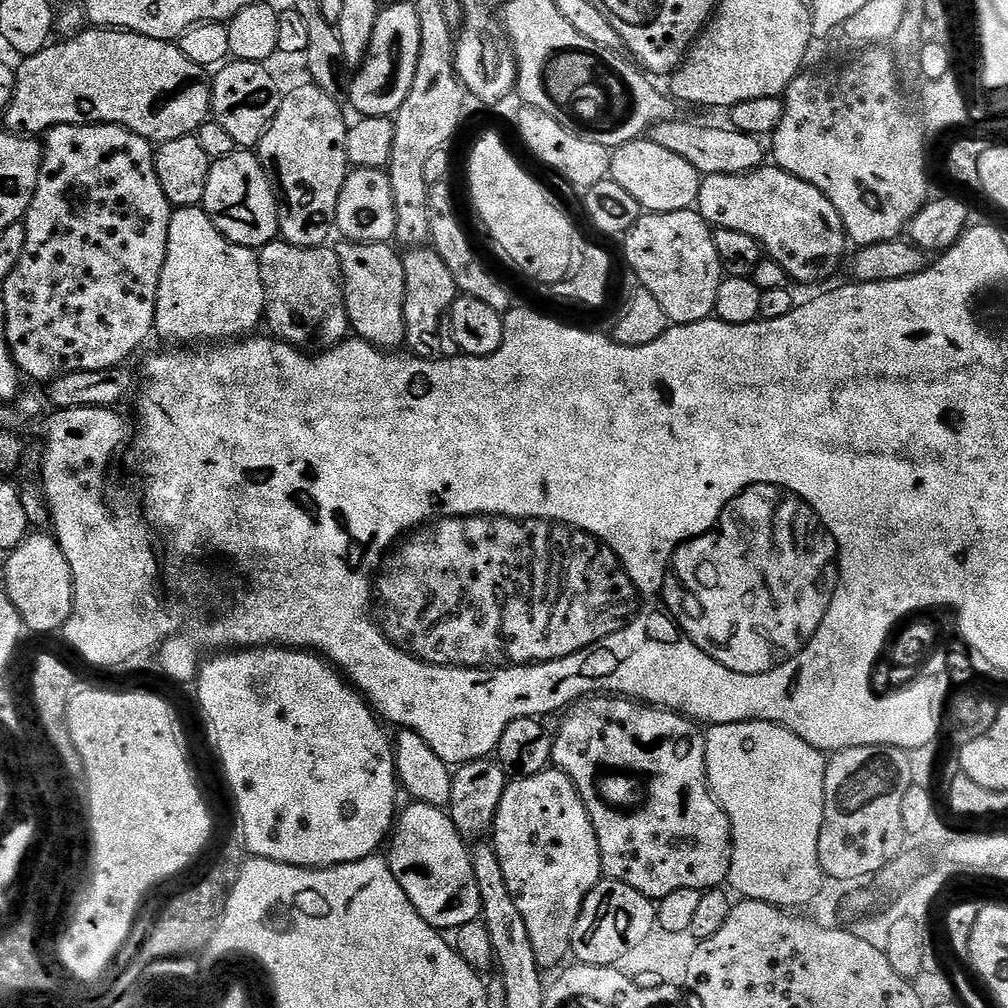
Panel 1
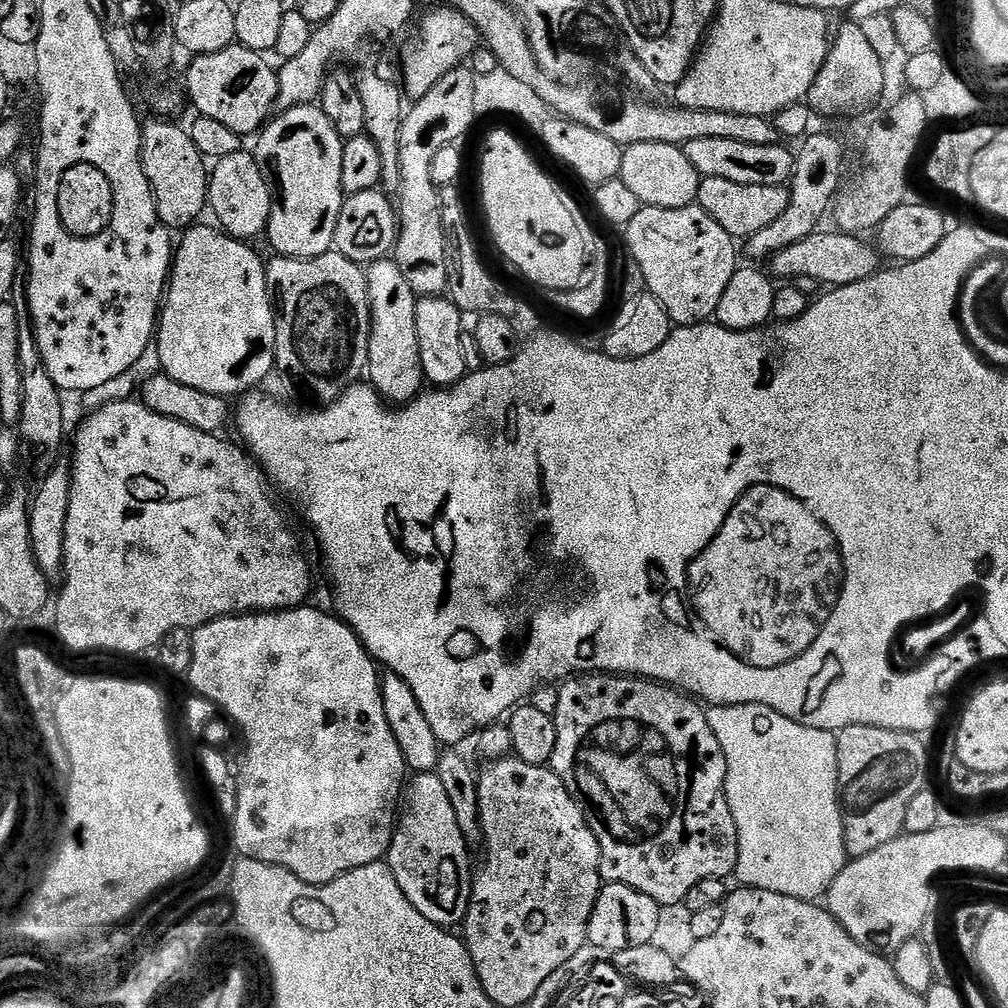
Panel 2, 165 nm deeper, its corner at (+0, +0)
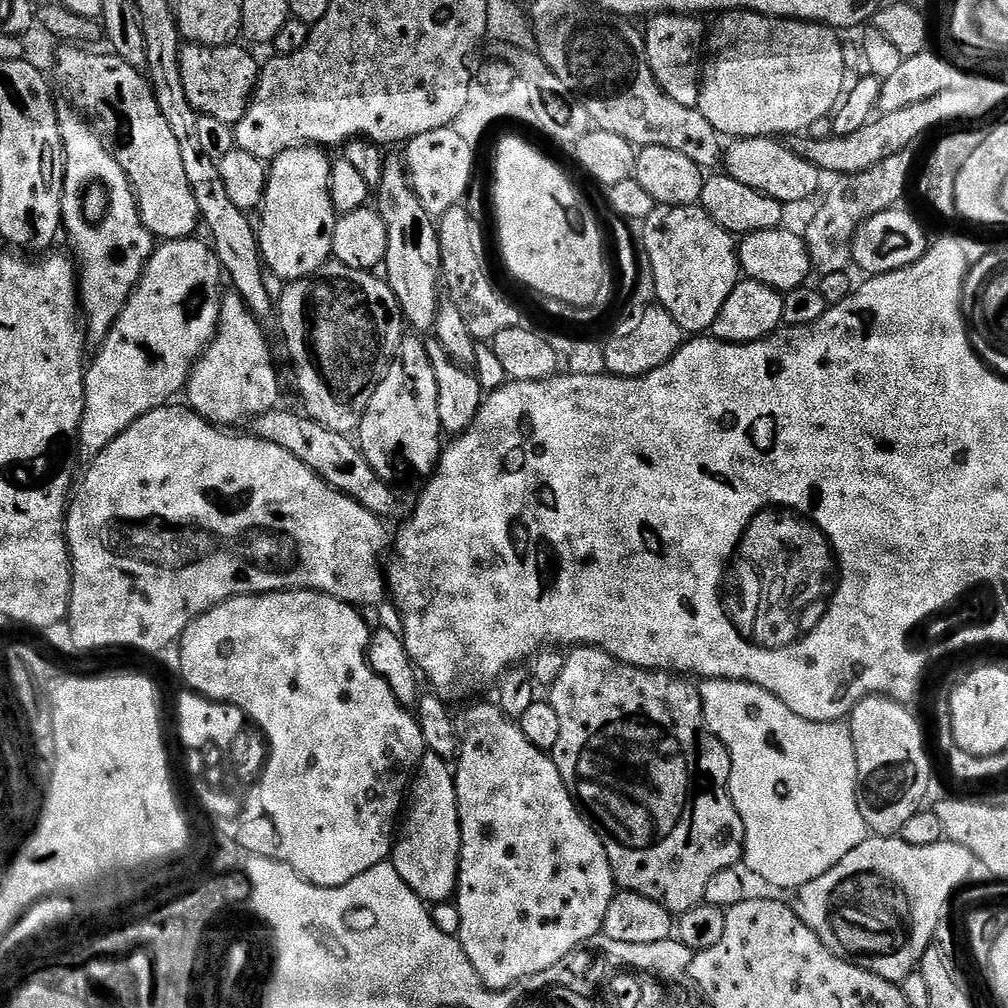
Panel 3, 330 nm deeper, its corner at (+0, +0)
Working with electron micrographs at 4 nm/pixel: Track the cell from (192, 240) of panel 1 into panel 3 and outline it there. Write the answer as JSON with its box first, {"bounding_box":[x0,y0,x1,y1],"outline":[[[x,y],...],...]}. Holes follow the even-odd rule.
{"bounding_box":[186,294,280,426],"outline":[[[235,294],[225,295],[220,302],[220,325],[216,327],[216,337],[200,353],[200,359],[192,365],[186,385],[187,407],[197,412],[203,420],[217,426],[232,426],[251,421],[263,412],[277,407],[280,400],[280,376],[276,373],[276,364],[272,361],[272,348],[268,345],[265,325],[244,304],[244,299]]]}

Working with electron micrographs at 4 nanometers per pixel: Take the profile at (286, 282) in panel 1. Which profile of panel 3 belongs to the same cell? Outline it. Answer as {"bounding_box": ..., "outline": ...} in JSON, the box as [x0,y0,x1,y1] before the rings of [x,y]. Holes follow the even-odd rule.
{"bounding_box":[278,262,406,436],"outline":[[[329,262],[312,276],[285,283],[284,293],[278,296],[278,324],[280,320],[280,332],[296,370],[296,388],[304,403],[303,411],[314,422],[326,426],[326,430],[334,430],[343,436],[359,429],[366,406],[370,406],[374,390],[378,390],[382,378],[386,378],[386,370],[390,370],[400,341],[406,335],[406,321],[398,298],[394,290],[390,290],[387,279],[376,275],[372,270],[363,272]]]}

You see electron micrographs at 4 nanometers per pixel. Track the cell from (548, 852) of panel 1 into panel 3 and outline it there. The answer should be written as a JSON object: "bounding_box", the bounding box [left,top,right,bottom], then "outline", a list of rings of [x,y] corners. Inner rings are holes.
{"bounding_box":[454,703,617,992],"outline":[[[495,703],[492,704],[476,704],[473,708],[468,708],[464,712],[464,717],[459,717],[458,731],[460,734],[460,755],[454,761],[454,775],[456,777],[456,797],[458,798],[458,818],[460,819],[460,873],[458,874],[458,882],[456,883],[456,895],[454,903],[461,915],[461,928],[458,935],[460,945],[466,950],[466,958],[470,958],[470,966],[474,966],[474,970],[478,974],[480,983],[484,987],[489,988],[491,992],[505,992],[512,984],[518,983],[520,980],[530,978],[534,974],[542,974],[546,970],[550,970],[550,966],[558,966],[558,962],[562,962],[562,958],[566,958],[566,954],[576,951],[577,948],[588,943],[589,940],[595,940],[597,936],[604,931],[604,919],[606,918],[606,910],[610,910],[610,902],[617,894],[616,879],[612,873],[610,866],[610,858],[606,858],[606,846],[602,846],[602,838],[598,838],[598,834],[594,834],[594,830],[586,822],[586,818],[580,812],[580,807],[574,802],[574,798],[568,793],[566,782],[562,782],[562,774],[558,774],[558,766],[552,761],[551,755],[542,750],[538,750],[538,746],[534,746],[534,742],[530,742],[530,738],[526,738],[526,734],[522,734],[519,723],[515,719],[504,715],[504,711]]]}

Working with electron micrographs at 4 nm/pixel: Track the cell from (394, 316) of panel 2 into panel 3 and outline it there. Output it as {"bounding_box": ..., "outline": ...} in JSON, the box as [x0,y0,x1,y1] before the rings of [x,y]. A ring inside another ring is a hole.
{"bounding_box":[358,334,442,480],"outline":[[[408,334],[400,341],[396,359],[390,370],[386,370],[386,378],[382,378],[378,390],[374,390],[370,406],[366,406],[359,436],[358,447],[366,462],[384,480],[416,480],[435,472],[442,451],[438,382],[434,382],[434,366],[430,366],[427,343],[419,335]]]}

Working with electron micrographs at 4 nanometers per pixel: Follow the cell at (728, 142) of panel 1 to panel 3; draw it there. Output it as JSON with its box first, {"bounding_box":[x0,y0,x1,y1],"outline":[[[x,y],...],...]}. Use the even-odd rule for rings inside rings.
{"bounding_box":[722,136,822,206],"outline":[[[751,136],[745,140],[733,139],[732,144],[723,149],[722,156],[728,160],[726,175],[738,182],[750,186],[750,190],[758,190],[770,198],[779,200],[785,206],[800,204],[808,200],[820,188],[822,173],[819,168],[802,158],[789,148],[787,143],[766,136]]]}

